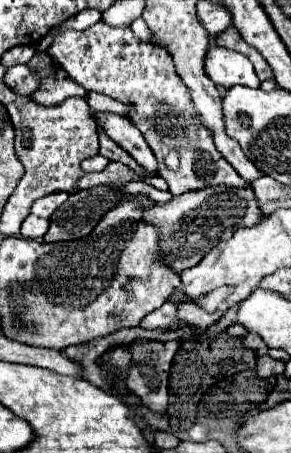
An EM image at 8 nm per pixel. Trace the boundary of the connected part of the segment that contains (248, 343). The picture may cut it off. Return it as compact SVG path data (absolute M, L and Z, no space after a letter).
M243 334L241 340L243 340L243 346L245 346L245 348L251 348L251 350L257 352L259 356L261 356L261 354L267 354L267 350L269 350L269 348L265 346L265 342L261 340L261 336L257 336L257 334Z

